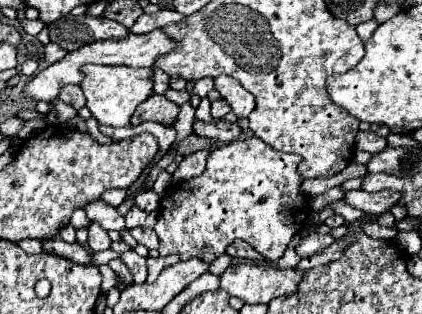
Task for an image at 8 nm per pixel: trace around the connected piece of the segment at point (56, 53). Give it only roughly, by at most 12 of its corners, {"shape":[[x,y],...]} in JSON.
{"shape":[[55,42],[45,46],[45,60],[49,64],[61,60],[65,50]]}

